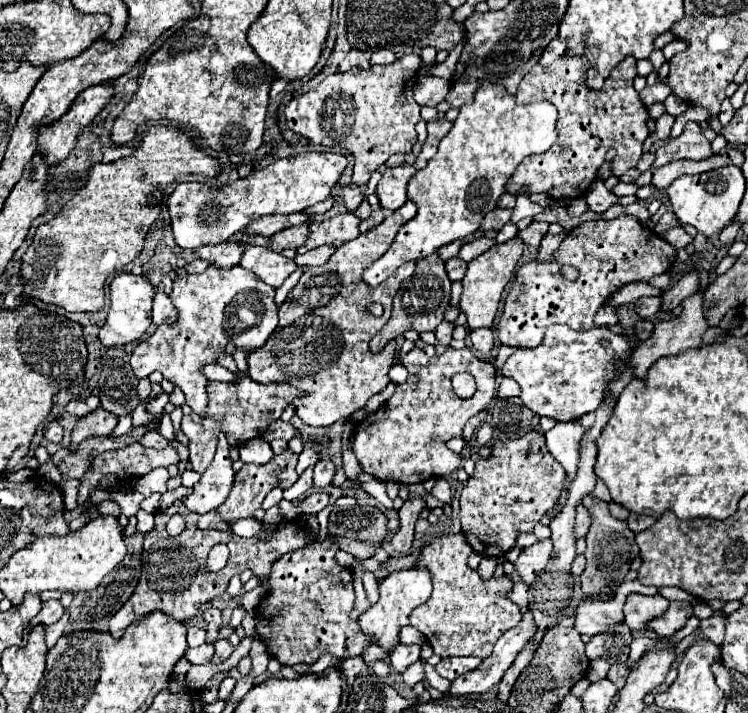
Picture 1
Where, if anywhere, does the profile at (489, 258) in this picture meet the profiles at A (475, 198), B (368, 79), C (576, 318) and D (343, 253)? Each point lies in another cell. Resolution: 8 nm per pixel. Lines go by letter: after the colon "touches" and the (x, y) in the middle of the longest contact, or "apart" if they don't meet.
A: apart
B: apart
C: touches (513, 274)
D: apart

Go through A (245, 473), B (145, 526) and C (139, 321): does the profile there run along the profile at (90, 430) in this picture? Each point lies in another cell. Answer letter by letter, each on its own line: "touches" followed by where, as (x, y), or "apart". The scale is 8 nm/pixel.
A: apart
B: apart
C: apart

